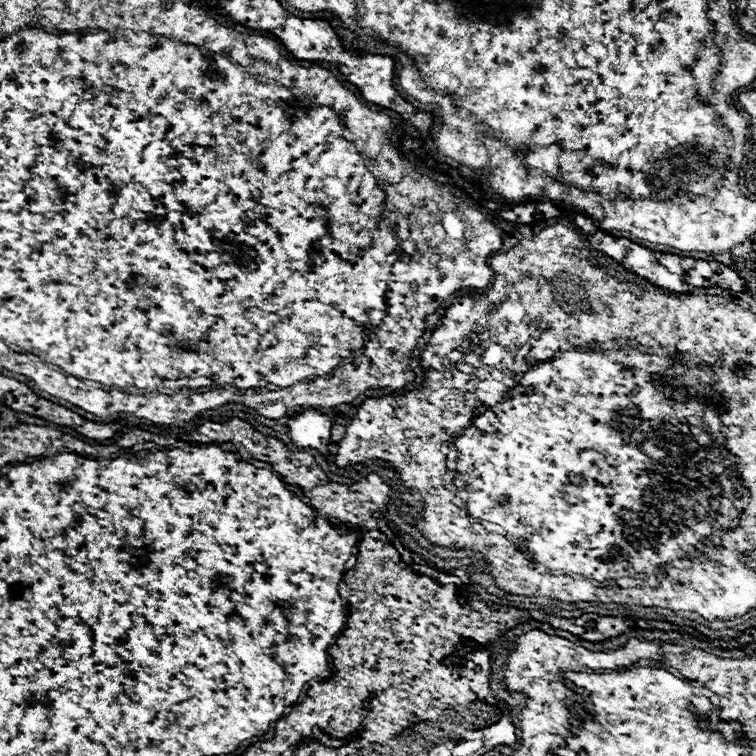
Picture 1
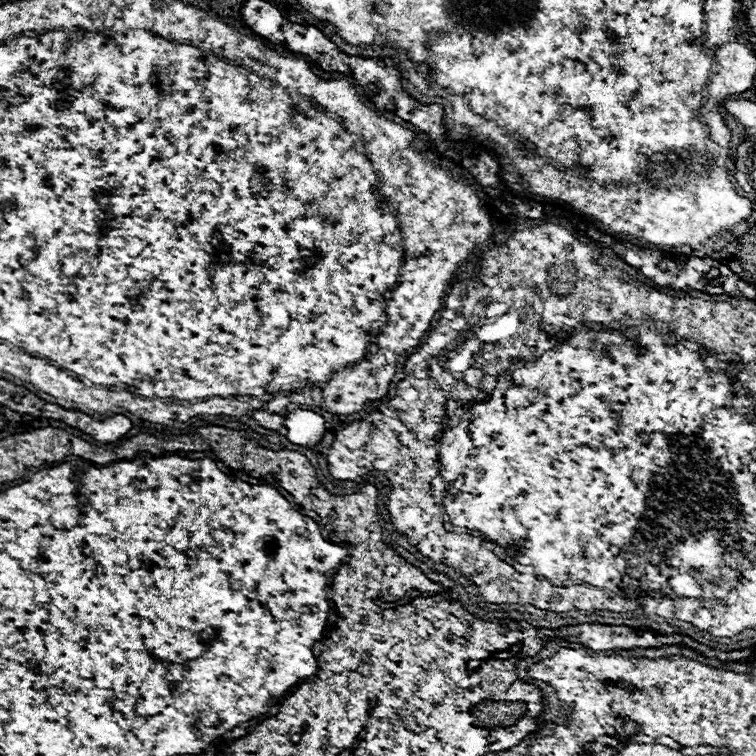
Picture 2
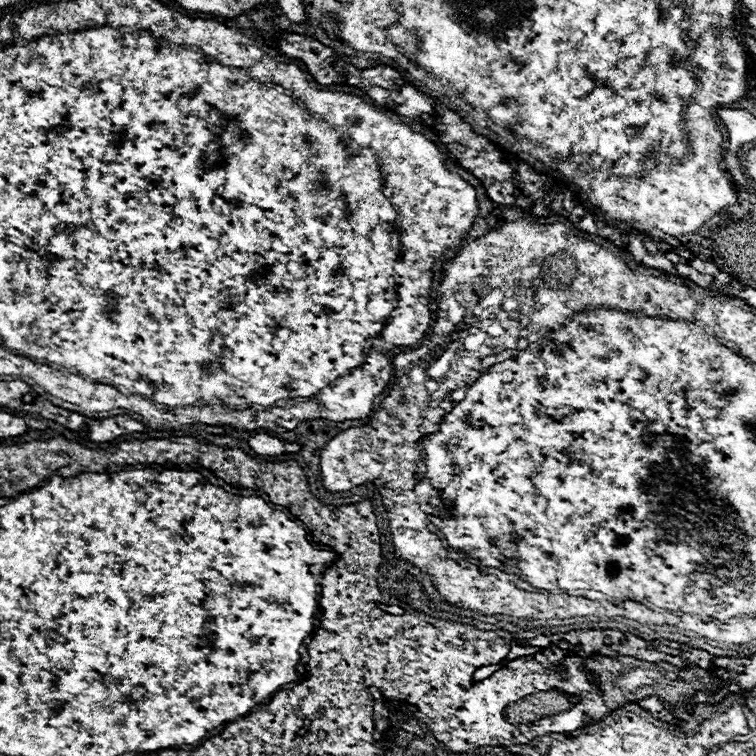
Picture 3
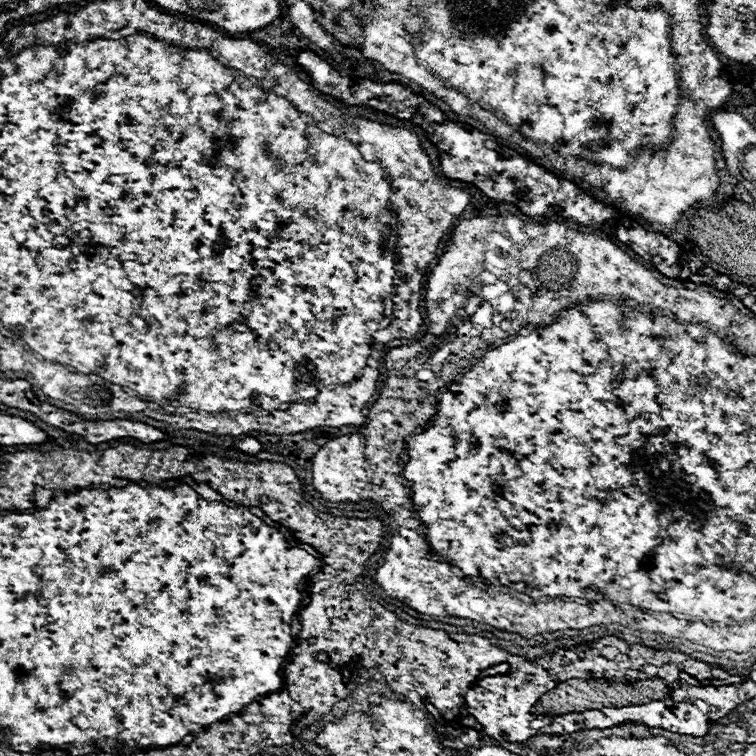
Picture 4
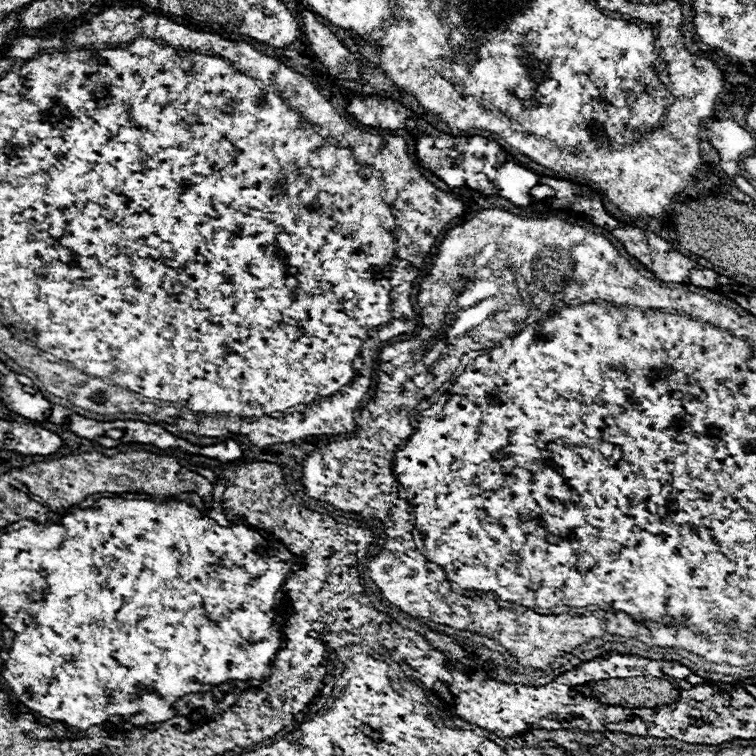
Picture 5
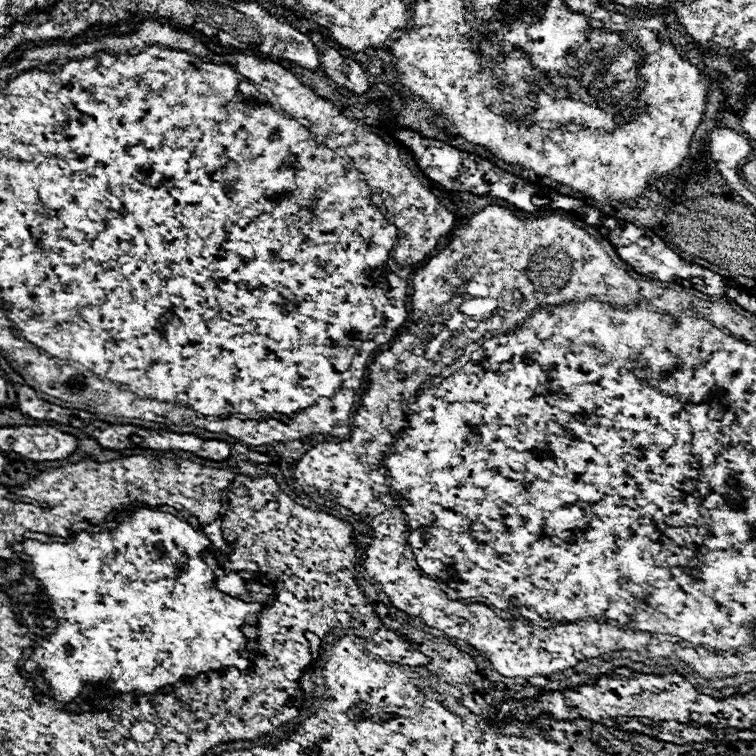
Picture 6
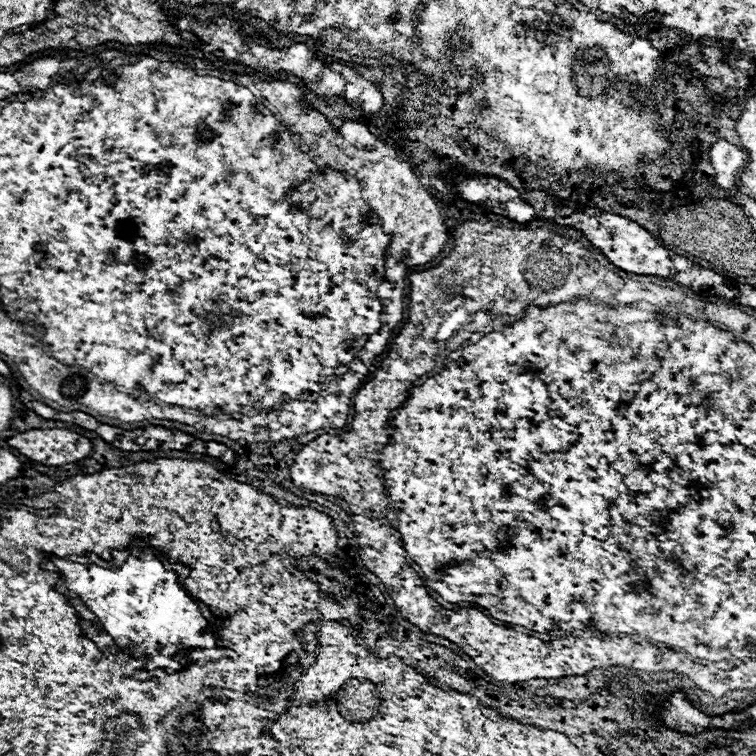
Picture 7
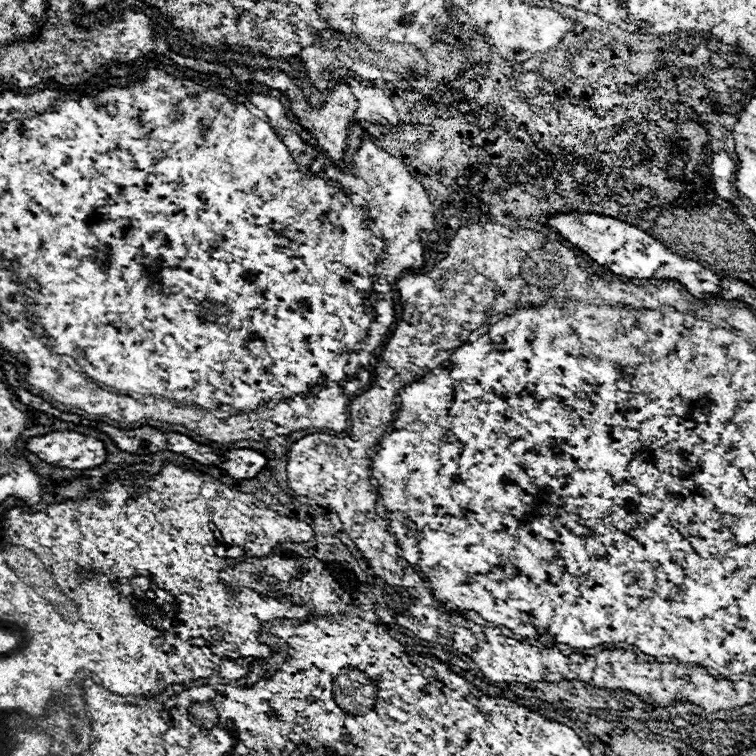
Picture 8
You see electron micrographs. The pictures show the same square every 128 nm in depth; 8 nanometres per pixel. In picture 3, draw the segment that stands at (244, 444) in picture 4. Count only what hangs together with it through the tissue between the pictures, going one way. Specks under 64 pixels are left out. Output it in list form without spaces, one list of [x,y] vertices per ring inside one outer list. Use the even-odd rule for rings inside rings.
[[[258,434],[254,438],[250,438],[250,448],[258,454],[270,454],[270,456],[280,456],[286,452],[298,452],[300,446],[298,444],[284,444],[278,438],[272,438],[268,434]]]

